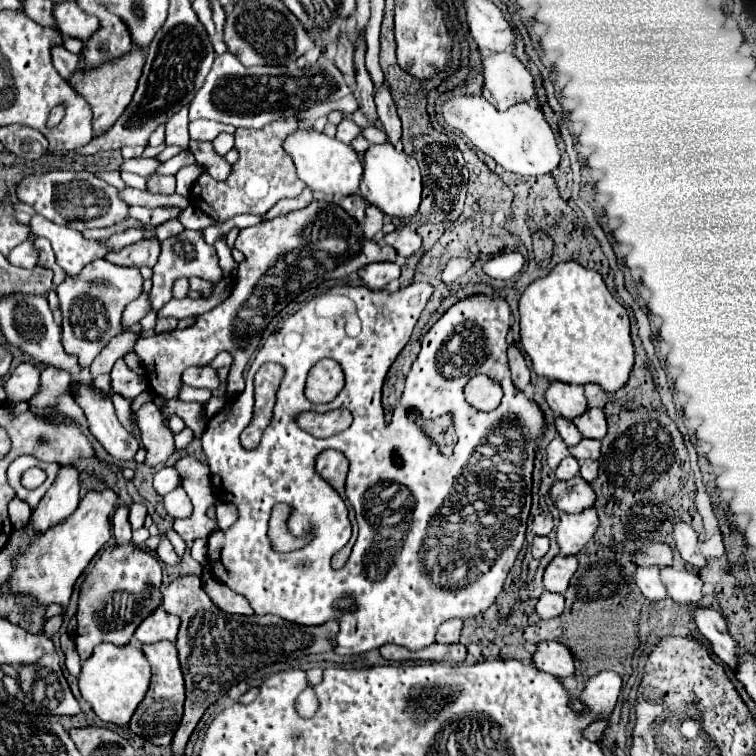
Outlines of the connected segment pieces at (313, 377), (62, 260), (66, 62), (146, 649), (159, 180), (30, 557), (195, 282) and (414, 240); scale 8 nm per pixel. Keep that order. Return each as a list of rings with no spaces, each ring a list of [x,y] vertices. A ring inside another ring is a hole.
[[[319,360],[307,376],[305,396],[313,404],[327,404],[343,388],[343,372],[335,360]]]
[[[37,214],[31,218],[31,230],[37,238],[47,238],[51,242],[57,256],[57,264],[69,276],[77,274],[85,264],[97,258],[103,258],[107,252],[105,246],[93,240],[85,240],[81,232],[65,228],[65,226],[57,226]]]
[[[57,46],[53,50],[53,66],[61,74],[61,78],[65,78],[65,80],[71,80],[71,76],[75,72],[83,70],[79,54],[73,54],[73,52],[65,50],[65,46]]]
[[[155,642],[155,644],[143,644],[141,646],[145,658],[151,664],[151,684],[143,698],[143,702],[137,706],[129,720],[129,730],[145,740],[149,740],[155,746],[169,746],[173,740],[173,734],[181,722],[183,716],[183,702],[185,702],[185,686],[183,686],[183,674],[177,660],[177,650],[173,642]]]
[[[151,176],[147,180],[147,190],[151,194],[173,194],[175,192],[175,176]]]
[[[109,488],[87,492],[87,496],[79,500],[77,510],[67,520],[61,520],[41,536],[35,536],[29,548],[13,558],[13,574],[5,584],[7,590],[13,596],[31,596],[43,606],[61,604],[67,608],[77,578],[111,538],[111,514],[115,504],[119,504],[119,496]]]
[[[192,277],[189,278],[189,282],[190,289],[201,292],[203,296],[209,296],[213,292],[214,284],[210,281],[206,281],[197,277]]]
[[[409,226],[397,228],[397,230],[391,232],[391,234],[385,234],[383,242],[389,244],[389,246],[393,246],[401,258],[407,258],[407,256],[411,256],[413,252],[417,252],[417,250],[421,248],[421,238],[419,238],[417,232],[415,232],[413,228],[409,228]]]

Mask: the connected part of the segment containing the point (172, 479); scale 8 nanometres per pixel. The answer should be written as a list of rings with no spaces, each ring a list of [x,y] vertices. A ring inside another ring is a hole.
[[[165,466],[165,468],[161,468],[161,470],[155,472],[153,486],[155,486],[155,490],[157,490],[161,496],[165,496],[169,490],[177,488],[179,484],[181,484],[181,478],[179,478],[179,474],[177,474],[171,466]]]

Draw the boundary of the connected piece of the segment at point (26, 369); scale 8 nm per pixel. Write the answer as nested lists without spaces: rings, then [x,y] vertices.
[[[31,362],[19,364],[3,388],[9,400],[29,400],[39,388],[39,368]]]

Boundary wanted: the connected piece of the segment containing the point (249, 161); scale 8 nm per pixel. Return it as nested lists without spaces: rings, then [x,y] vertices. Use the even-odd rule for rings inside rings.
[[[295,116],[275,120],[261,130],[237,128],[235,150],[239,152],[239,160],[233,164],[229,178],[217,182],[211,176],[201,176],[191,188],[191,204],[207,216],[213,216],[217,222],[223,222],[235,214],[263,216],[281,198],[297,198],[303,192],[305,184],[297,178],[293,158],[283,148],[287,136],[293,134],[297,128],[299,124]]]

